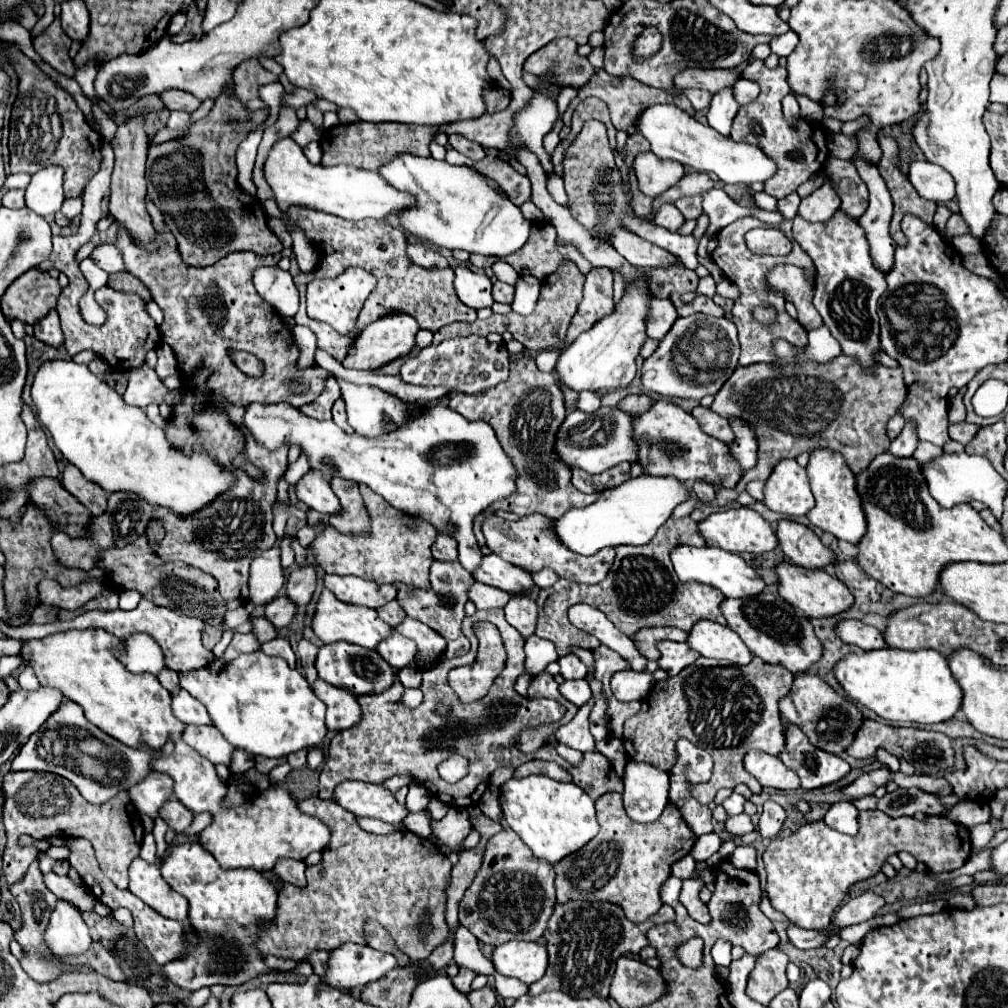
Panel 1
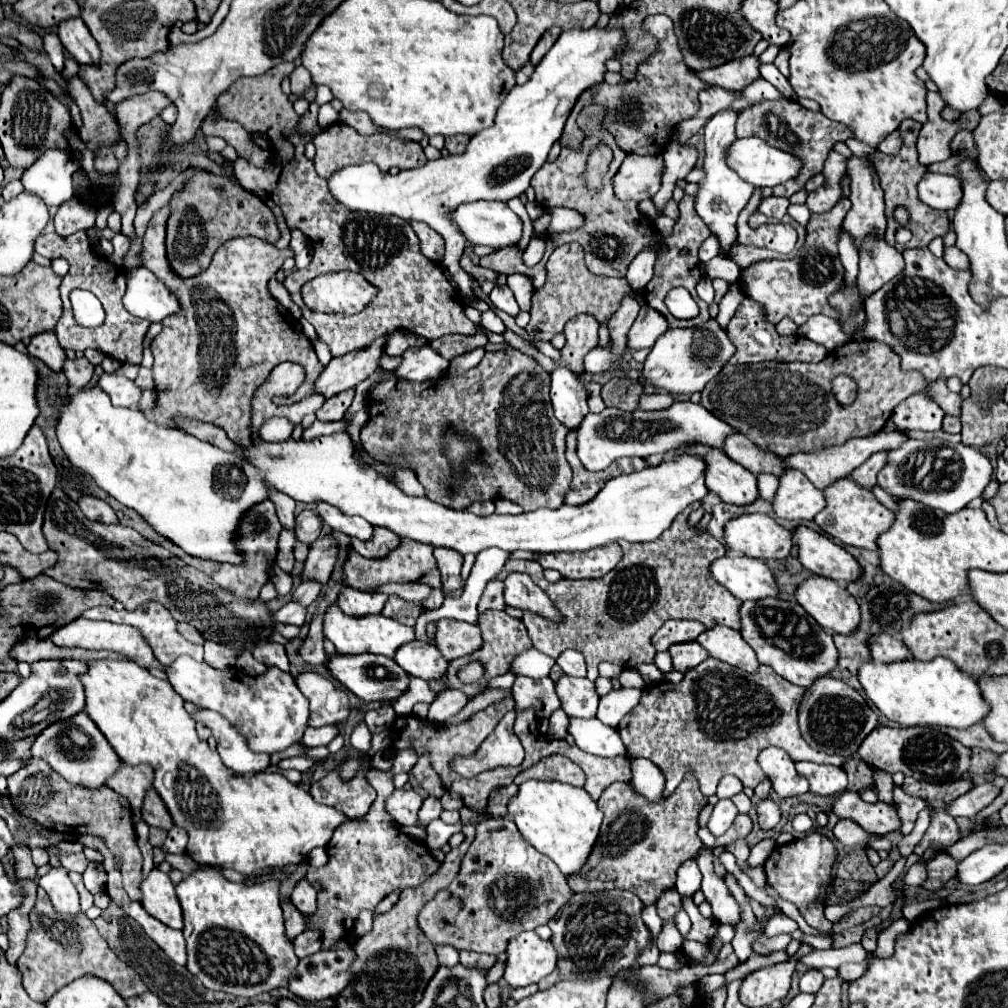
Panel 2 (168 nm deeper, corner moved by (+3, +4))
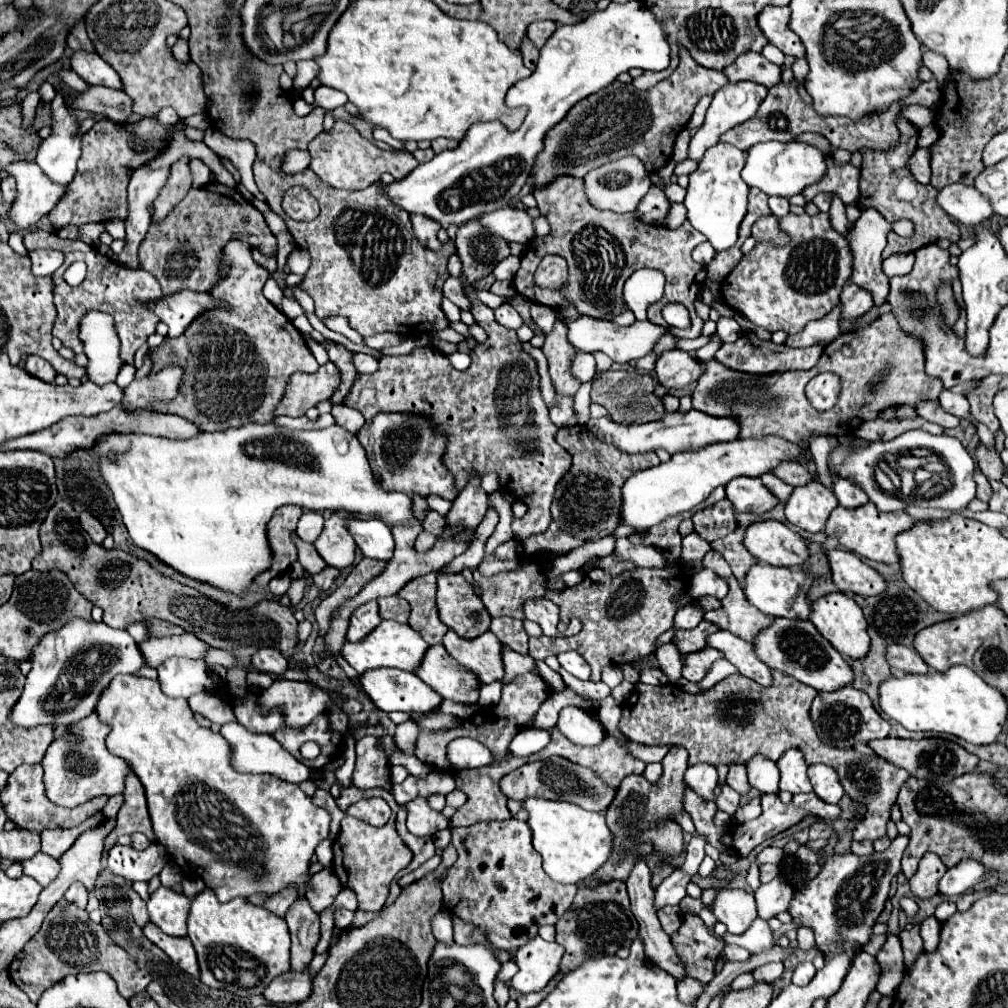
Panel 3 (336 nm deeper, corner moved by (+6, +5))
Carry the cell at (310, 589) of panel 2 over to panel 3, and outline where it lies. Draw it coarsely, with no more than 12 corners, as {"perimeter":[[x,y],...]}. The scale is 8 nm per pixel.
{"perimeter":[[329,566],[313,576],[313,584],[329,590],[339,570]]}

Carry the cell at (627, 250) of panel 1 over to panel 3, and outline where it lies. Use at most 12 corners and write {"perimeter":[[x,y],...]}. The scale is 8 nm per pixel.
{"perimeter":[[513,206],[483,214],[485,230],[507,242],[535,238],[529,214]]}

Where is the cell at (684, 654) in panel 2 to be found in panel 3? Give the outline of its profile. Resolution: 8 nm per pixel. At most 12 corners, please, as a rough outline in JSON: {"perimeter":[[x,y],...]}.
{"perimeter":[[709,646],[687,654],[683,678],[699,682],[723,654]]}

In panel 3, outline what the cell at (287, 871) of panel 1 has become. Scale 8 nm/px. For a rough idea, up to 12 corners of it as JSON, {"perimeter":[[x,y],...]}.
{"perimeter":[[305,896],[285,914],[291,932],[291,968],[313,958],[319,914]]}

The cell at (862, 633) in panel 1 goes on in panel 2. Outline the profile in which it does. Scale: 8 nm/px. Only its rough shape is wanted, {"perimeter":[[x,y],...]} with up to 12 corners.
{"perimeter":[[874,635],[870,649],[876,663],[912,659],[898,637]]}

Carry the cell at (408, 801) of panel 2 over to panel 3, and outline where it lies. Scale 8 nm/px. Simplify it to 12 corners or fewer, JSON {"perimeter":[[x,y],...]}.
{"perimeter":[[425,798],[403,806],[415,836],[435,836],[449,820],[429,808]]}

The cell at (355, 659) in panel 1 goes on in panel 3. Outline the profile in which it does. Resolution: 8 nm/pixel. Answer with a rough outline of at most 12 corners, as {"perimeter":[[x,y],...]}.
{"perimeter":[[367,670],[357,684],[383,712],[441,702],[413,672]]}

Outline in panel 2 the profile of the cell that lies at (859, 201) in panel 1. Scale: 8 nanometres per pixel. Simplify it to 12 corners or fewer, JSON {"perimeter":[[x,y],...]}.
{"perimeter":[[851,202],[812,215],[790,261],[740,273],[740,289],[770,323],[812,315],[844,285],[840,225]]}

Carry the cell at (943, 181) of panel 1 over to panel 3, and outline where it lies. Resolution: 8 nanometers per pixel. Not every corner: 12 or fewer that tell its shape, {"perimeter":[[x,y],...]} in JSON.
{"perimeter":[[949,184],[937,204],[975,226],[995,212],[973,186]]}

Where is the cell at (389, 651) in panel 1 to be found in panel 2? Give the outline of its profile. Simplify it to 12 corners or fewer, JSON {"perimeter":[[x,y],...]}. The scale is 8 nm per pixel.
{"perimeter":[[432,641],[400,647],[394,661],[412,677],[440,681],[448,661]]}

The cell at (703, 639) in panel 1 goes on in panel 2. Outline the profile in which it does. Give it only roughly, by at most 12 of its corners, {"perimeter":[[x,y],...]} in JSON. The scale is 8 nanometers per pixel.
{"perimeter":[[716,625],[696,639],[712,657],[756,673],[754,649]]}

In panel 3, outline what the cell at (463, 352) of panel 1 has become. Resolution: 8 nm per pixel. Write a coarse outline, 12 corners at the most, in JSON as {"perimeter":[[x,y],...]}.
{"perimeter":[[355,354],[359,374],[373,374],[379,360],[371,354]]}

